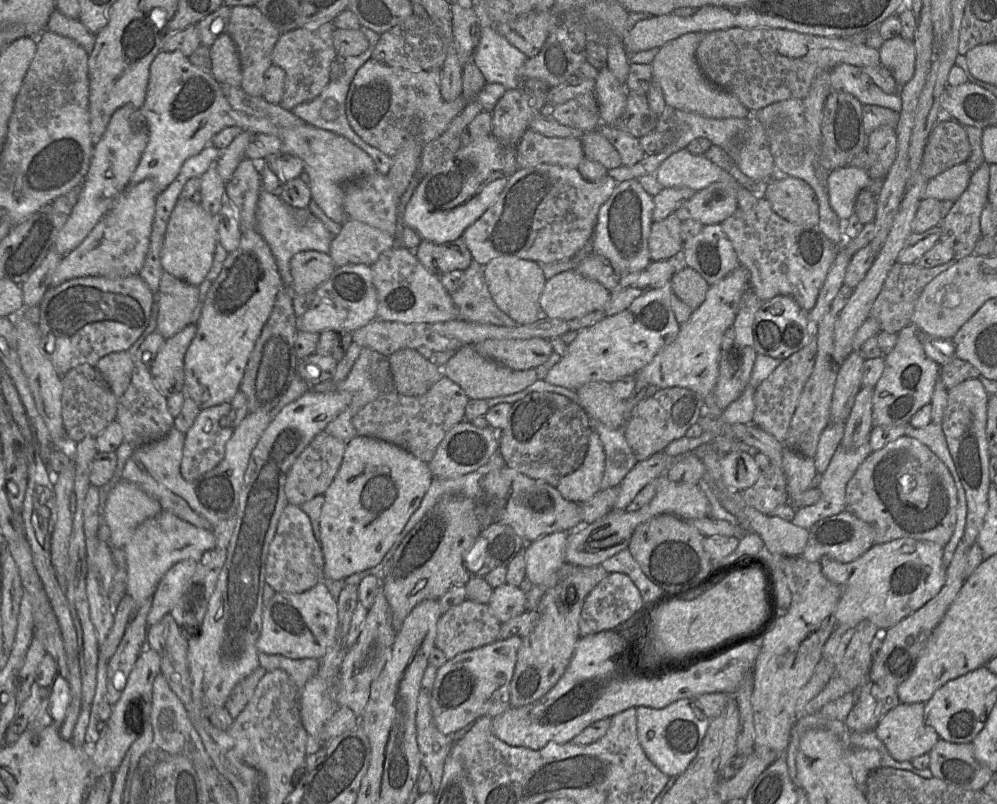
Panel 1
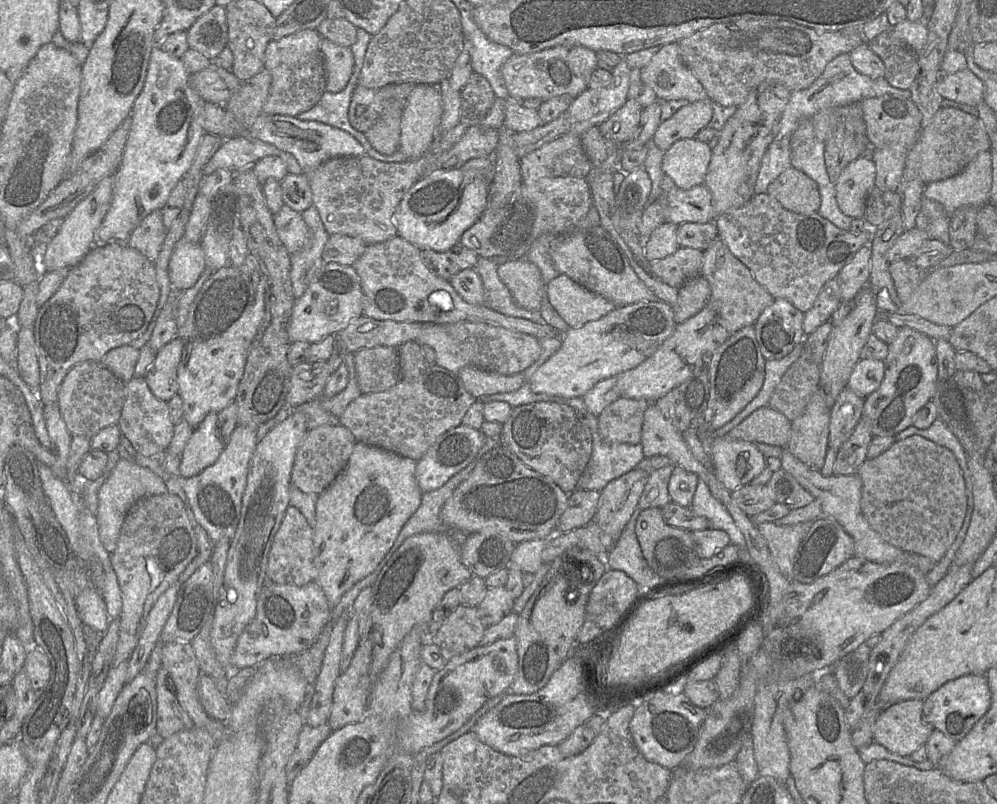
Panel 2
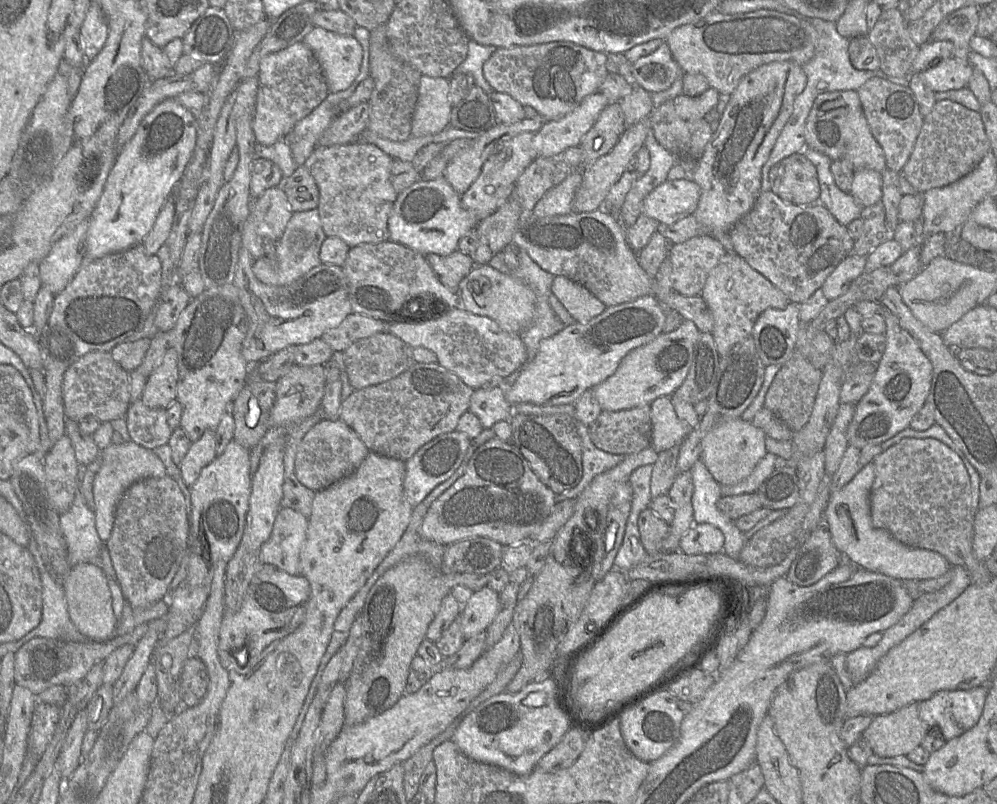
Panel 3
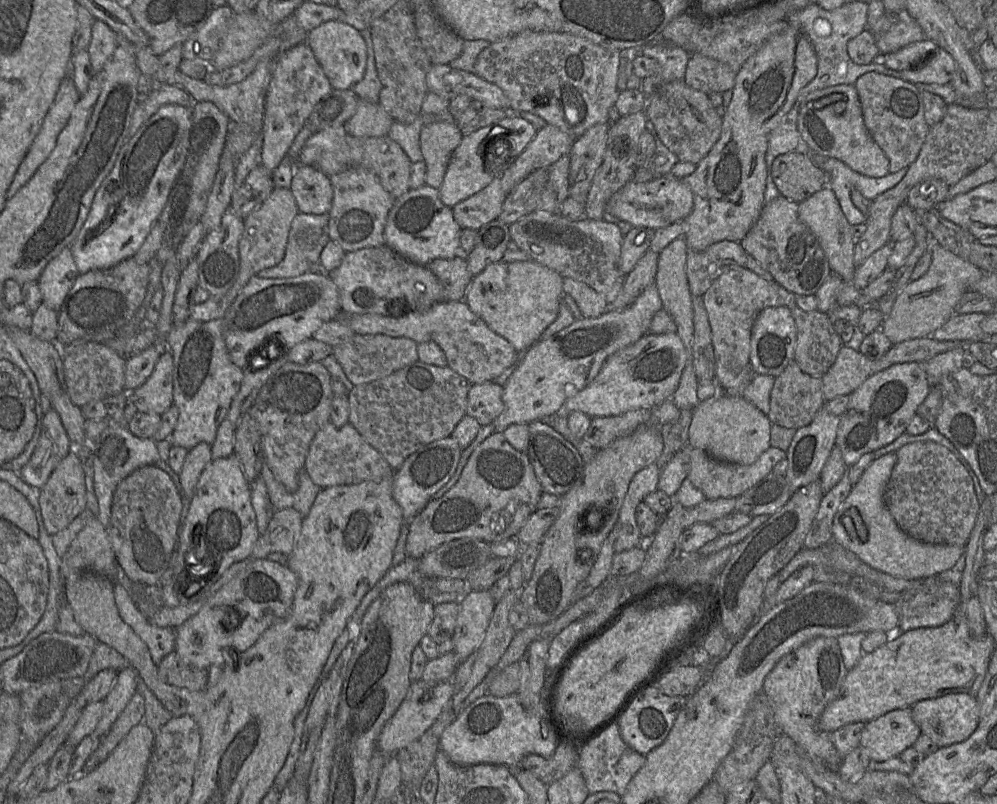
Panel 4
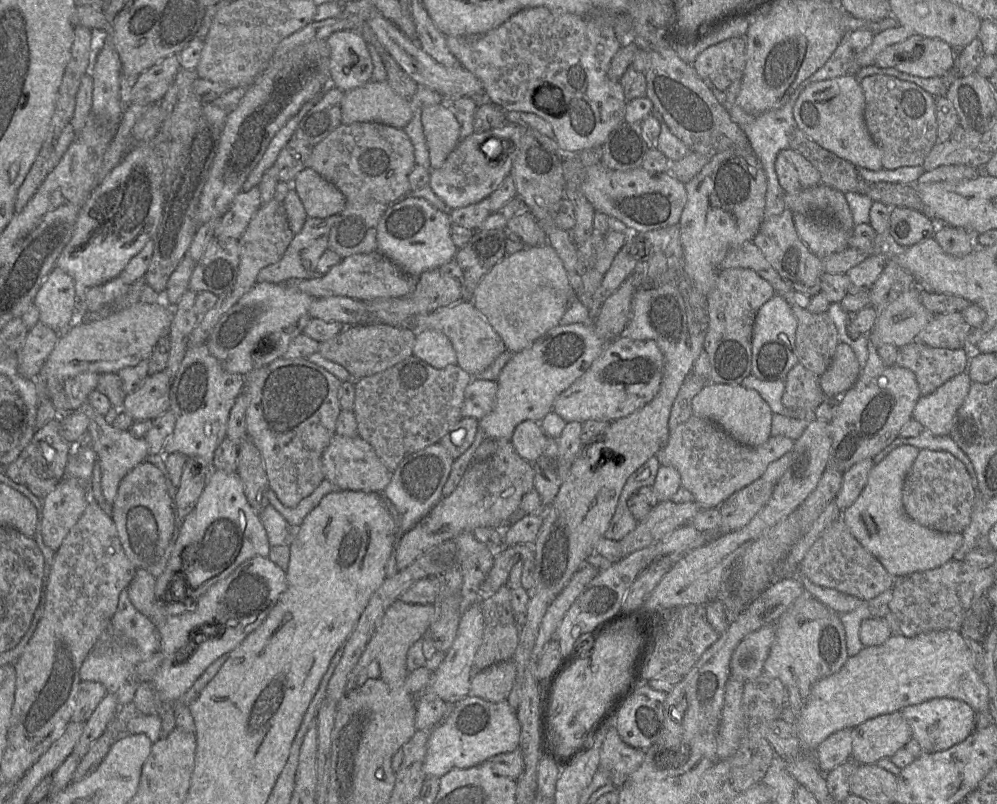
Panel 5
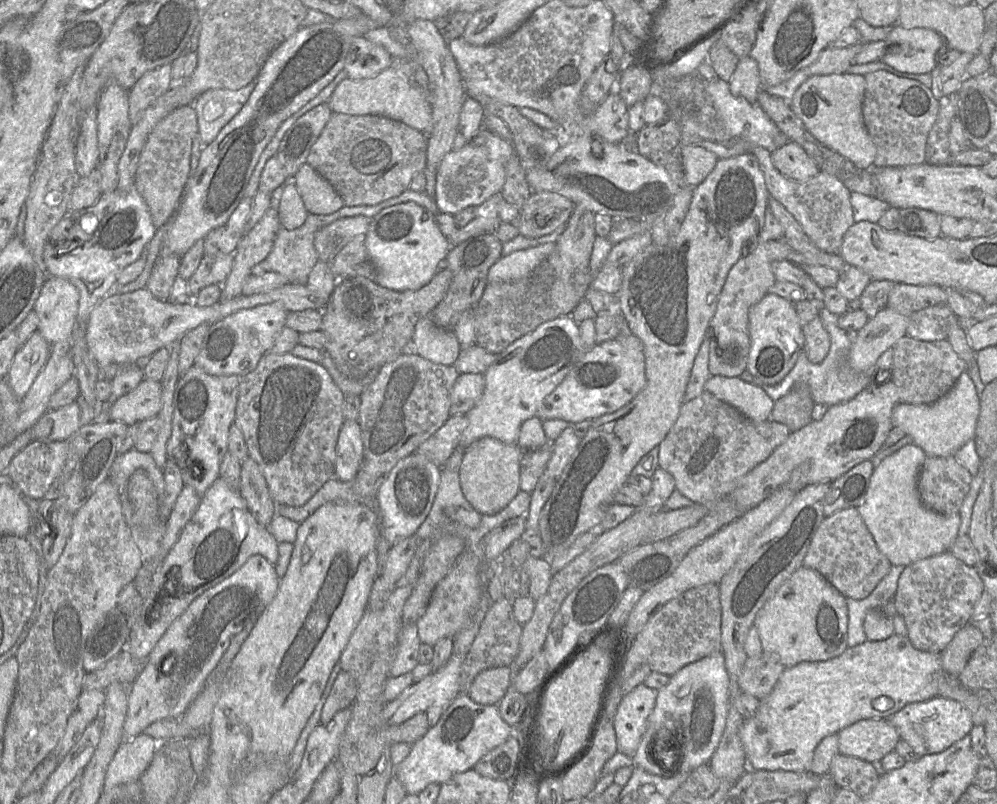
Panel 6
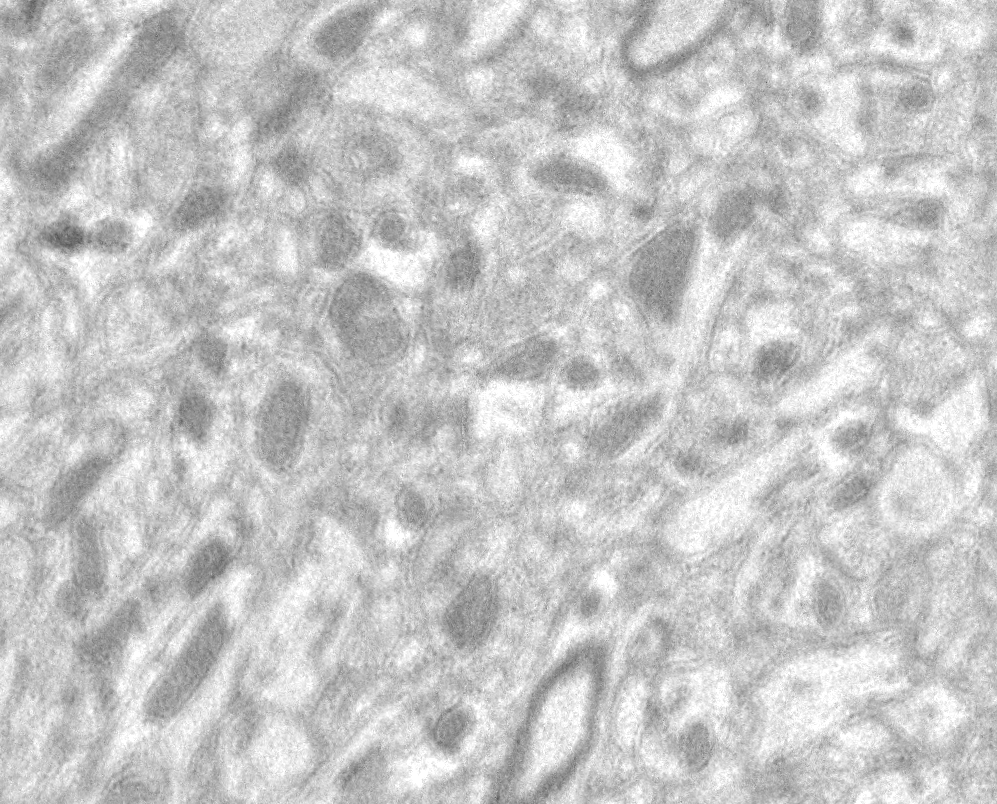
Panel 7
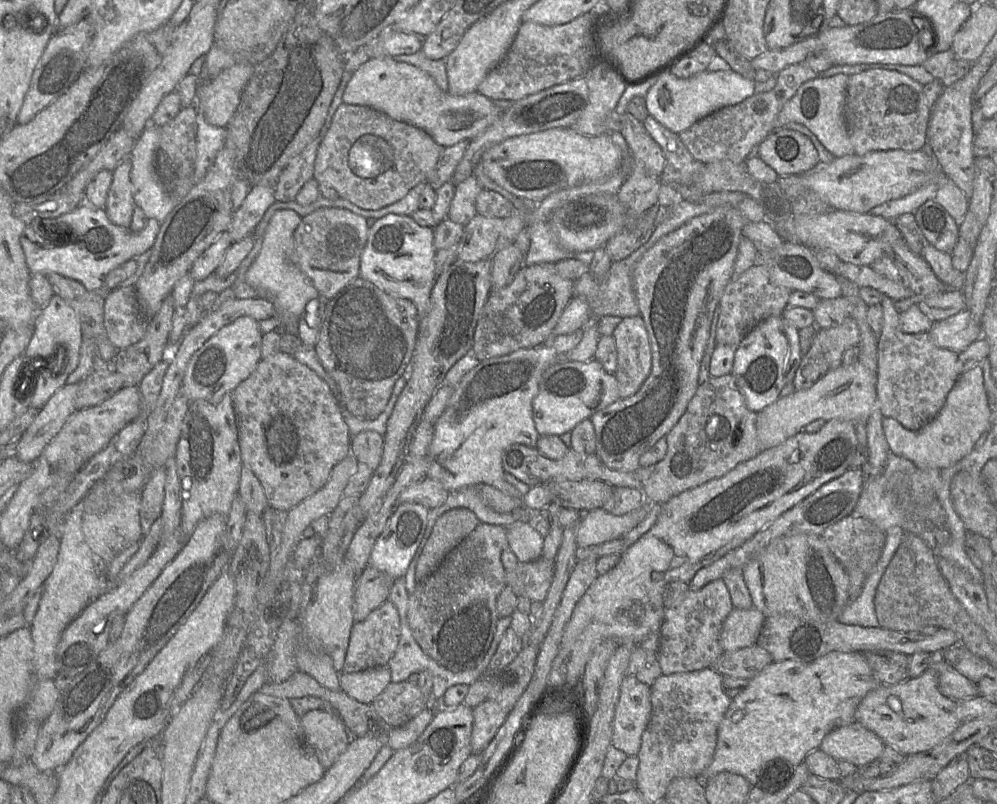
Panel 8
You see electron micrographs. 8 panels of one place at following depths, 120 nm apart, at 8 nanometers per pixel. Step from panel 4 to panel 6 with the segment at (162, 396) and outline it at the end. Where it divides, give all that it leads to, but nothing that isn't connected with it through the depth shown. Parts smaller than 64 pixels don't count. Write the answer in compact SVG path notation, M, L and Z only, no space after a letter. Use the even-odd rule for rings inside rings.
M144 378L133 391L111 403L108 418L131 426L158 417L161 406L161 382Z

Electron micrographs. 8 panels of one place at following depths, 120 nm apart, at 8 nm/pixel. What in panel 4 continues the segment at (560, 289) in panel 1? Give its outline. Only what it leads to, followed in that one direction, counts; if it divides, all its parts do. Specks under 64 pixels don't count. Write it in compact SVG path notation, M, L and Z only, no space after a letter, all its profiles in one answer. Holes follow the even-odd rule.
M563 278L563 292L575 300L582 318L596 318L607 310L605 298L584 282Z

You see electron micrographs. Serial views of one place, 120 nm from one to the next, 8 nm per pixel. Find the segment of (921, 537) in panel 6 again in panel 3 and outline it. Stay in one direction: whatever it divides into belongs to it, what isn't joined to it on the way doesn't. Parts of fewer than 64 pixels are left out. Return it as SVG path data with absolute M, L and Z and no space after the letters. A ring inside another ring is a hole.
M869 462L861 467L844 487L830 493L824 511L824 520L835 547L850 563L897 579L929 579L947 572L951 565L938 552L906 546L888 531L873 527L870 515L870 492L874 479L875 465Z

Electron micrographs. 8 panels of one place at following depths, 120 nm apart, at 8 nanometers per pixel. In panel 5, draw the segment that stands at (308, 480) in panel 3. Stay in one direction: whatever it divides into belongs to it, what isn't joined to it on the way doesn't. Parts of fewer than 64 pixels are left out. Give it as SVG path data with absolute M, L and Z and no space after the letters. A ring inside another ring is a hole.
M335 434L322 454L322 466L325 479L340 490L382 493L393 473L381 462L373 447L359 435L346 437Z

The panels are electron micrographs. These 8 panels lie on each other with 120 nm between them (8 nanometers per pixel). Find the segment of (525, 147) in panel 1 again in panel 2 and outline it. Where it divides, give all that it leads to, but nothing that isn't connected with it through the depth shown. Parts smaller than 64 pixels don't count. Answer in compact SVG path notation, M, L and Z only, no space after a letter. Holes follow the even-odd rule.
M566 133L544 144L539 149L522 157L519 164L522 184L525 185L532 185L542 178L586 178L593 167L583 149L581 138L574 133Z

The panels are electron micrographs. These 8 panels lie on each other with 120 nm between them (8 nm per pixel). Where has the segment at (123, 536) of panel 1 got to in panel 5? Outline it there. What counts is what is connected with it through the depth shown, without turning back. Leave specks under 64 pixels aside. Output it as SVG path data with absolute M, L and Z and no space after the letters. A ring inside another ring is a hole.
M88 403L81 409L89 417L88 444L95 451L101 469L101 490L105 500L112 506L123 477L149 455L148 444L144 438L136 438L129 431L113 427L105 420L105 416L97 413Z

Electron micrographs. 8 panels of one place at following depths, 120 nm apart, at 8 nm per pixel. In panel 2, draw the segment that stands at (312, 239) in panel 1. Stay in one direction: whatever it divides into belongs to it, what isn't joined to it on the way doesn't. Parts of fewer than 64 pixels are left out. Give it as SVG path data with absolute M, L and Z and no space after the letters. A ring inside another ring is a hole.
M283 205L279 212L273 215L273 221L289 255L296 253L305 246L309 237L309 230L301 213Z

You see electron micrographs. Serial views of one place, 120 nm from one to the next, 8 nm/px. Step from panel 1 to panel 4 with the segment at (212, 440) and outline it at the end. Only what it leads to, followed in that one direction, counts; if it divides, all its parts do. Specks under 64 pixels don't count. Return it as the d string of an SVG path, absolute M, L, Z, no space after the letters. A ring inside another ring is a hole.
M201 442L188 451L180 472L180 484L191 500L203 470L212 461L212 446Z

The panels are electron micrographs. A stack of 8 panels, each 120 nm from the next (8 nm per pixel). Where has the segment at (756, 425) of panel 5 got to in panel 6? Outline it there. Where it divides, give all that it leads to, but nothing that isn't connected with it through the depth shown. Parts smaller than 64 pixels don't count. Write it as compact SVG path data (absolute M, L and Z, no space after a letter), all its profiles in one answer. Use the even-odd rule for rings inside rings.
M711 376L704 385L704 391L757 422L770 419L774 407L774 401L763 389L743 381L740 376Z

